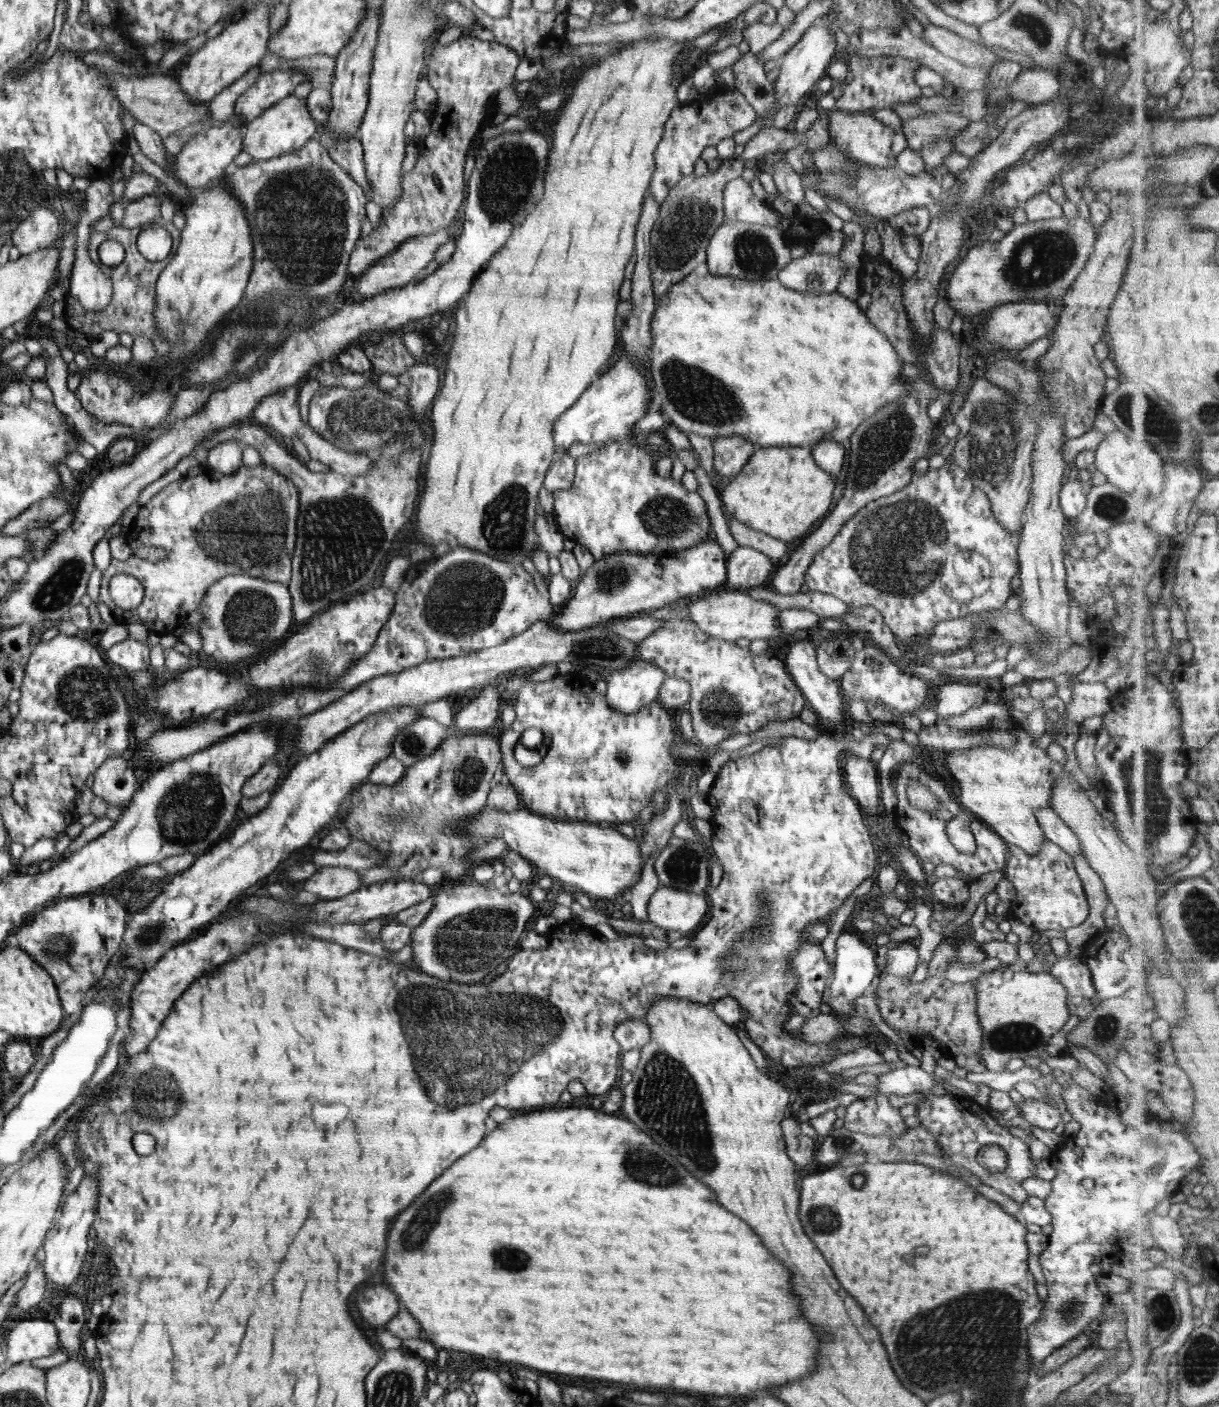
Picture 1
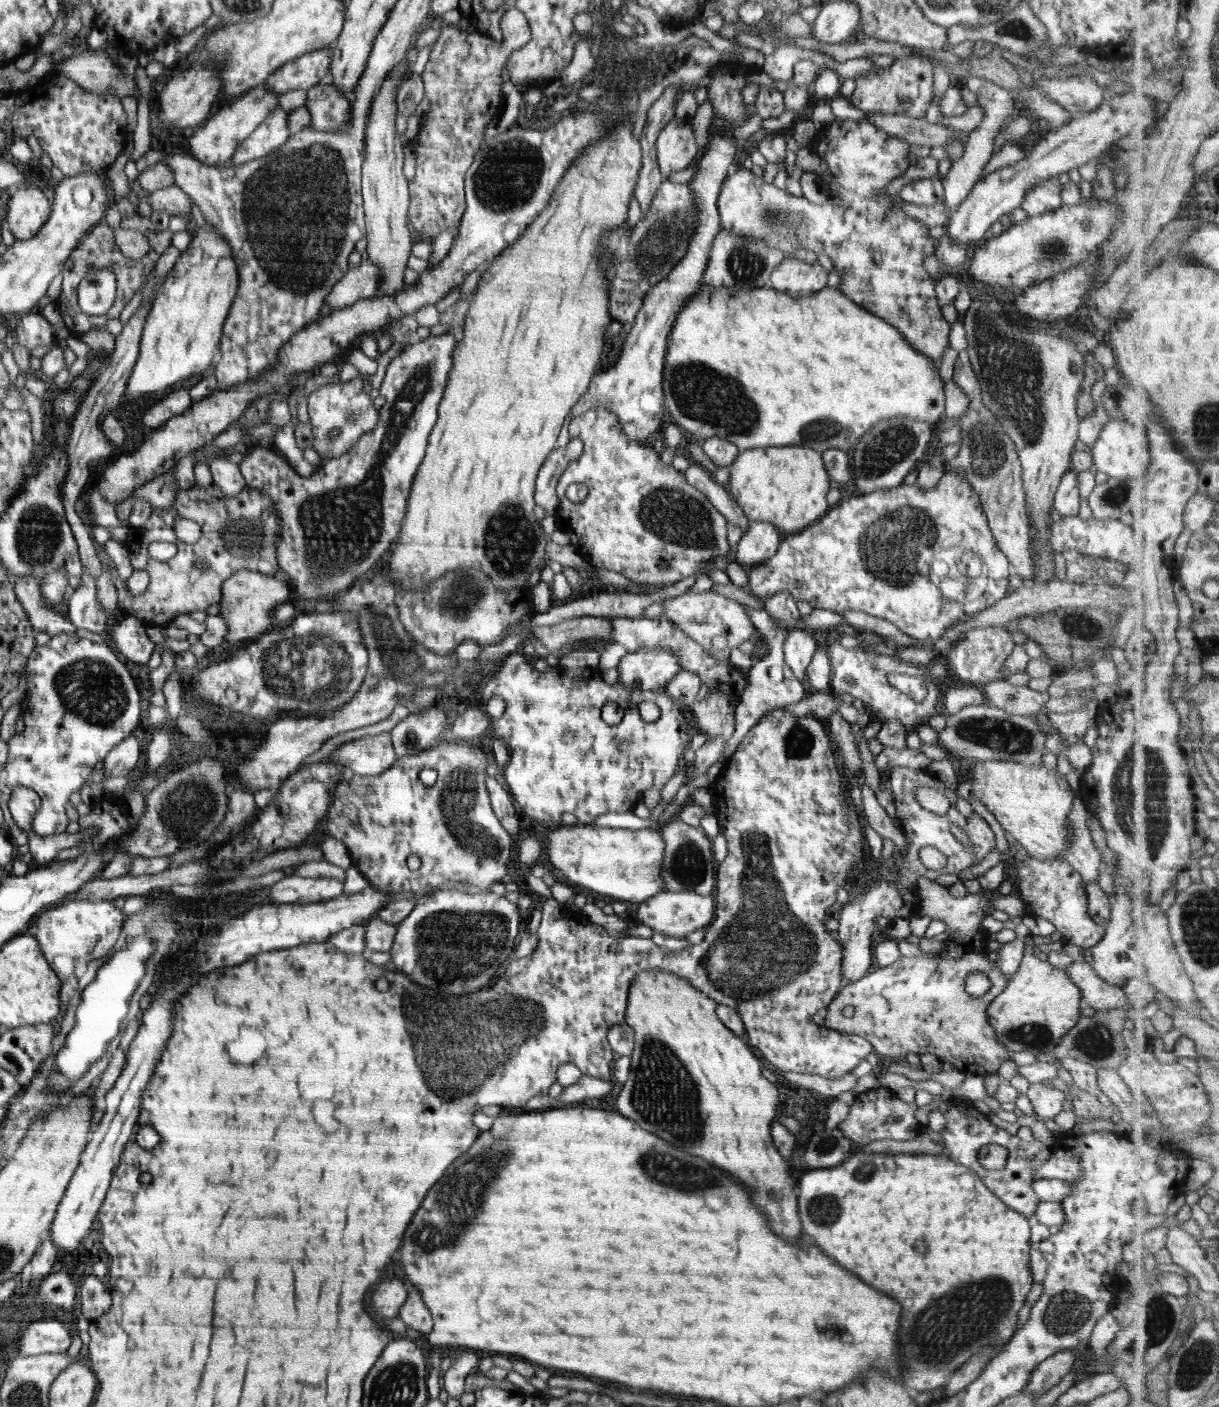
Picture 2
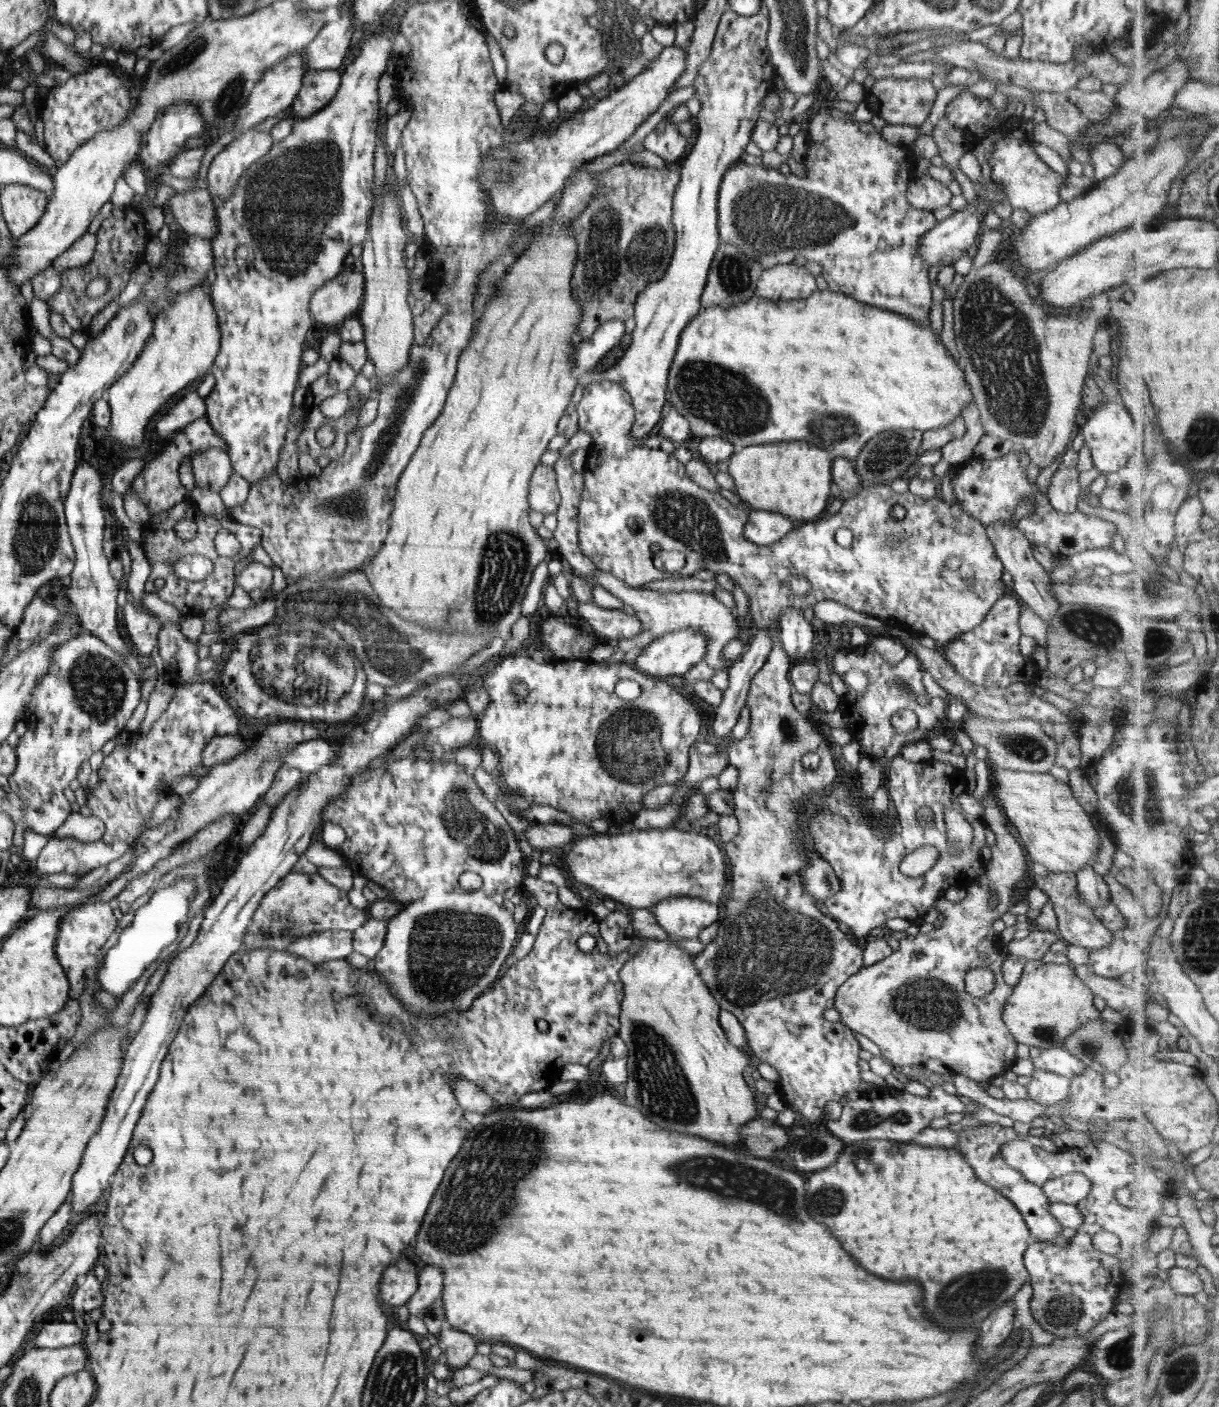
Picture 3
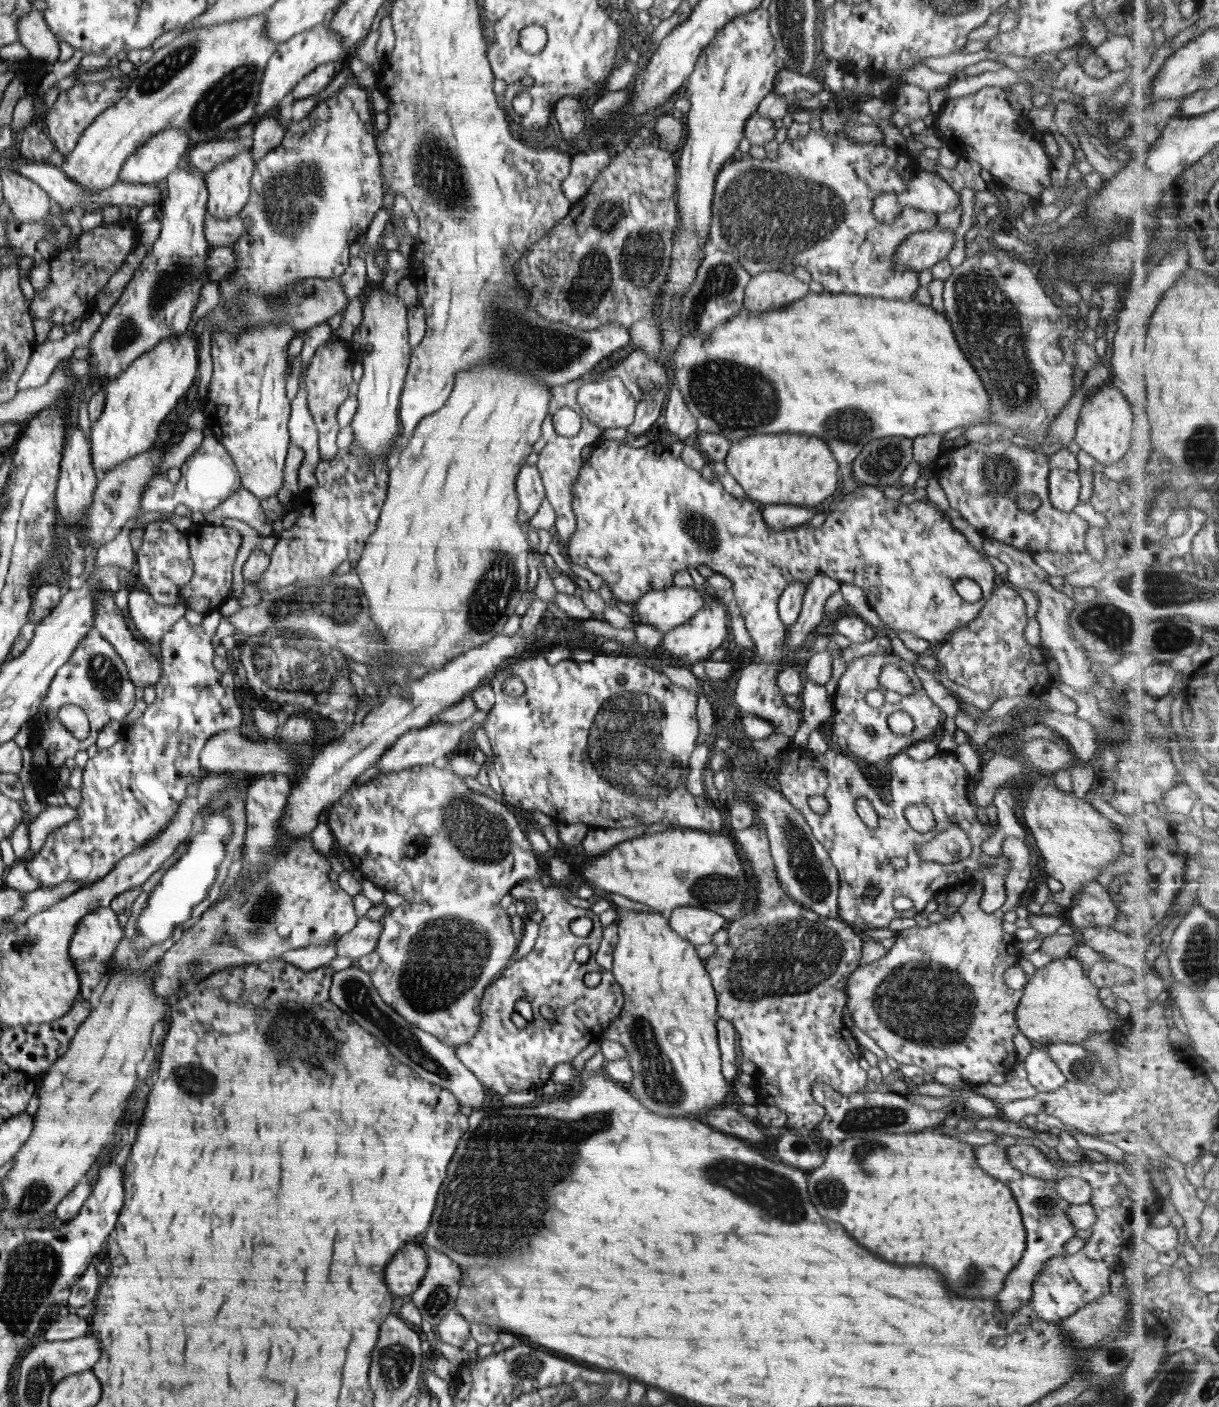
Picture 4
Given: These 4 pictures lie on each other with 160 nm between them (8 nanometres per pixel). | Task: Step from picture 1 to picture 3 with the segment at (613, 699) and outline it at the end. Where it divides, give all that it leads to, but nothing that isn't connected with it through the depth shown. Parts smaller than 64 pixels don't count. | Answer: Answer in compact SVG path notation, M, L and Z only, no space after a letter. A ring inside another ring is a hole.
M672 631L645 646L632 666L656 679L683 676L706 656L707 642L709 638L700 631Z

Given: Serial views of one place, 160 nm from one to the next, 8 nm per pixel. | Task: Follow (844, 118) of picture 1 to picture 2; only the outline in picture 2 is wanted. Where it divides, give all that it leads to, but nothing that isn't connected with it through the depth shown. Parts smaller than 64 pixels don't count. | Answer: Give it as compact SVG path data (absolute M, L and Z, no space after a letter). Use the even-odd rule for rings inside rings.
M836 117L828 128L816 132L808 148L826 162L832 174L828 198L822 205L812 203L804 195L798 197L765 182L762 175L758 176L749 169L732 169L724 179L719 194L721 226L734 234L763 240L770 248L779 248L786 258L799 256L808 250L824 252L832 260L833 267L840 271L842 281L837 289L862 309L897 328L911 347L925 354L939 367L944 349L950 348L948 335L952 332L952 324L941 313L934 277L923 265L925 258L934 254L939 240L928 236L928 225L902 212L900 206L906 202L899 193L891 198L882 192L894 178L907 171L907 156L911 146L866 120L842 120Z

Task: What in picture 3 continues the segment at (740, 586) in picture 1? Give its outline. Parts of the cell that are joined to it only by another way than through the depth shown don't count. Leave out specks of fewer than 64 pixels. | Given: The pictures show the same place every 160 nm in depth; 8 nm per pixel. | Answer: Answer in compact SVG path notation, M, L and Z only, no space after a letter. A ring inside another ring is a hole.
M750 510L743 535L748 542L756 546L769 546L782 540L792 530L794 522L791 518L777 512Z

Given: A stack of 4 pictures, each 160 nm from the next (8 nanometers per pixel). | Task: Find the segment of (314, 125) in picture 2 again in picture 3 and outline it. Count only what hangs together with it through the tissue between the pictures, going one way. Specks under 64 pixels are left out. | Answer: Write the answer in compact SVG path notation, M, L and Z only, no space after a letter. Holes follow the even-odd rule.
M341 70L306 72L298 98L291 106L294 118L319 113L337 93L341 84Z

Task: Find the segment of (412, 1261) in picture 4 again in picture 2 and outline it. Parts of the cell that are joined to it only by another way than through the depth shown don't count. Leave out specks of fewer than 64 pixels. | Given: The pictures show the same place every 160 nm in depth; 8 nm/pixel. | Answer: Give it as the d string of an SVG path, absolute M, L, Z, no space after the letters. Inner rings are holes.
M392 1278L388 1282L378 1284L376 1292L372 1294L374 1310L382 1316L396 1316L398 1308L402 1308L409 1292L406 1292L408 1284L404 1284L398 1278Z

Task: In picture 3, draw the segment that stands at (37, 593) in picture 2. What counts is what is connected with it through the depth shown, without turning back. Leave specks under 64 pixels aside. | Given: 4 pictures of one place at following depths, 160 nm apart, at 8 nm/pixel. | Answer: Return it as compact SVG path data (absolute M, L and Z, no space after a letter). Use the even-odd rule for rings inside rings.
M36 595L24 611L23 622L19 624L16 632L17 638L33 642L35 638L52 628L59 618L60 614L56 608Z

